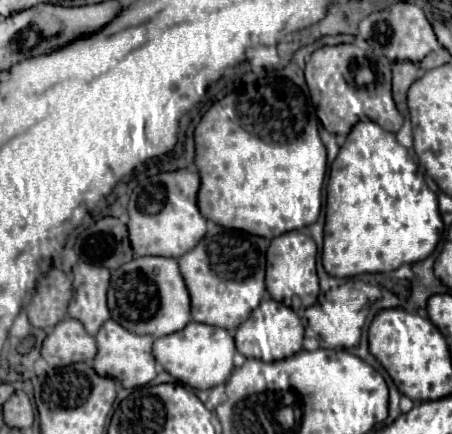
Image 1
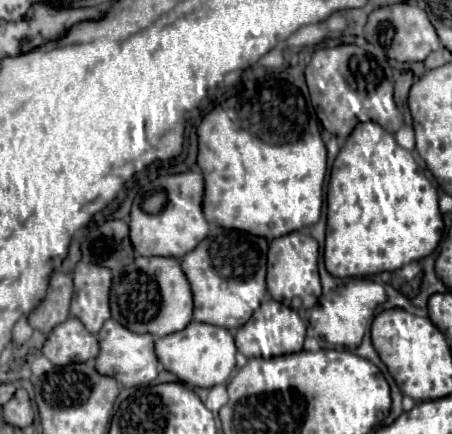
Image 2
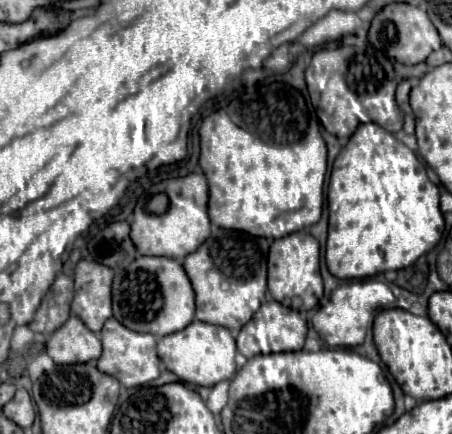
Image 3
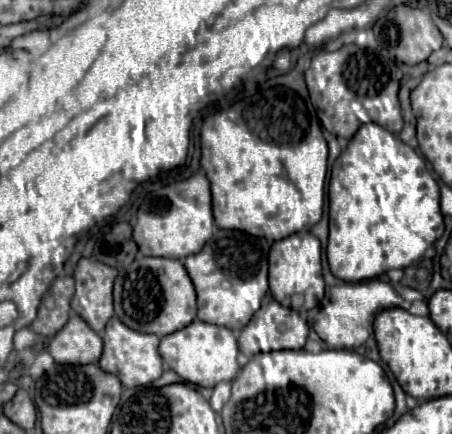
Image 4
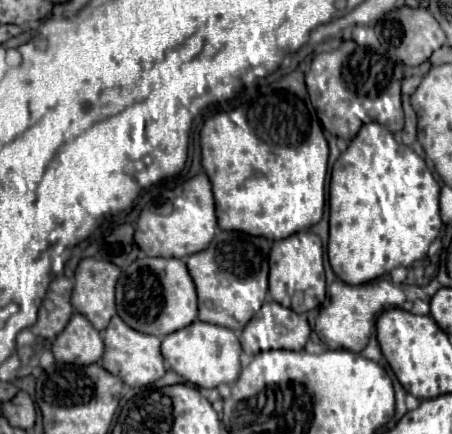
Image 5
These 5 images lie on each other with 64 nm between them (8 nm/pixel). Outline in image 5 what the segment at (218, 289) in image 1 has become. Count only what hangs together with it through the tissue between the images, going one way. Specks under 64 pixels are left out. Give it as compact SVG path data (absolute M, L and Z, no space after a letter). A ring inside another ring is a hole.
M220 232L212 244L198 254L192 254L186 264L196 284L200 320L226 326L240 332L248 320L260 310L268 292L268 252L270 240L250 234Z

